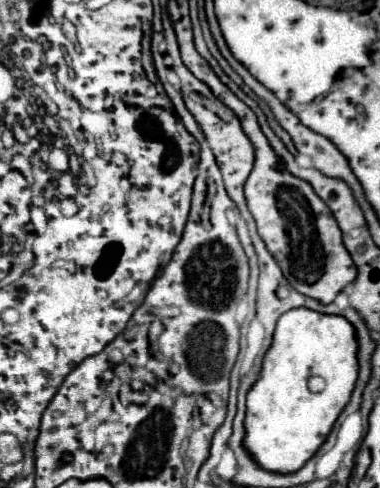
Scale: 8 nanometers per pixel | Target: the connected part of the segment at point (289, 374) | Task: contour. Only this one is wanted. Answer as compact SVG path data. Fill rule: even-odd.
M293 308L277 320L273 344L265 354L259 380L247 394L247 450L251 456L255 456L255 460L259 460L259 464L263 464L263 468L269 472L297 472L321 448L355 388L359 376L357 350L357 332L345 316L321 314L309 308ZM311 376L321 376L325 380L323 392L309 390L307 382Z

